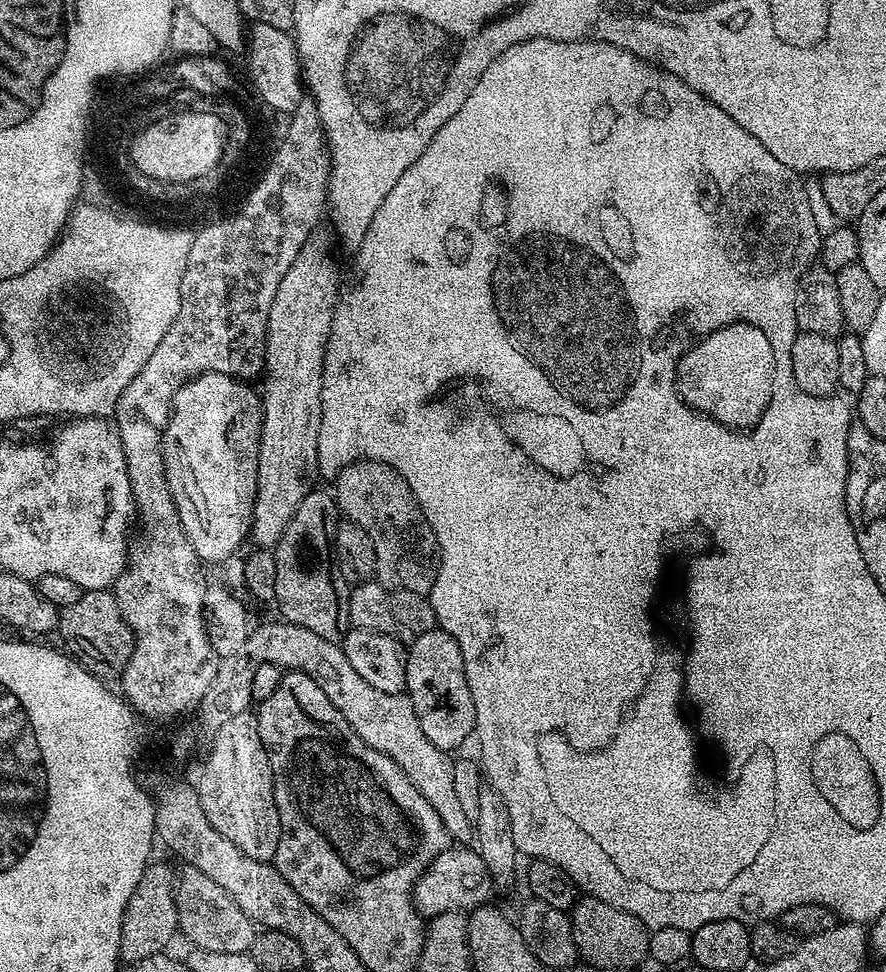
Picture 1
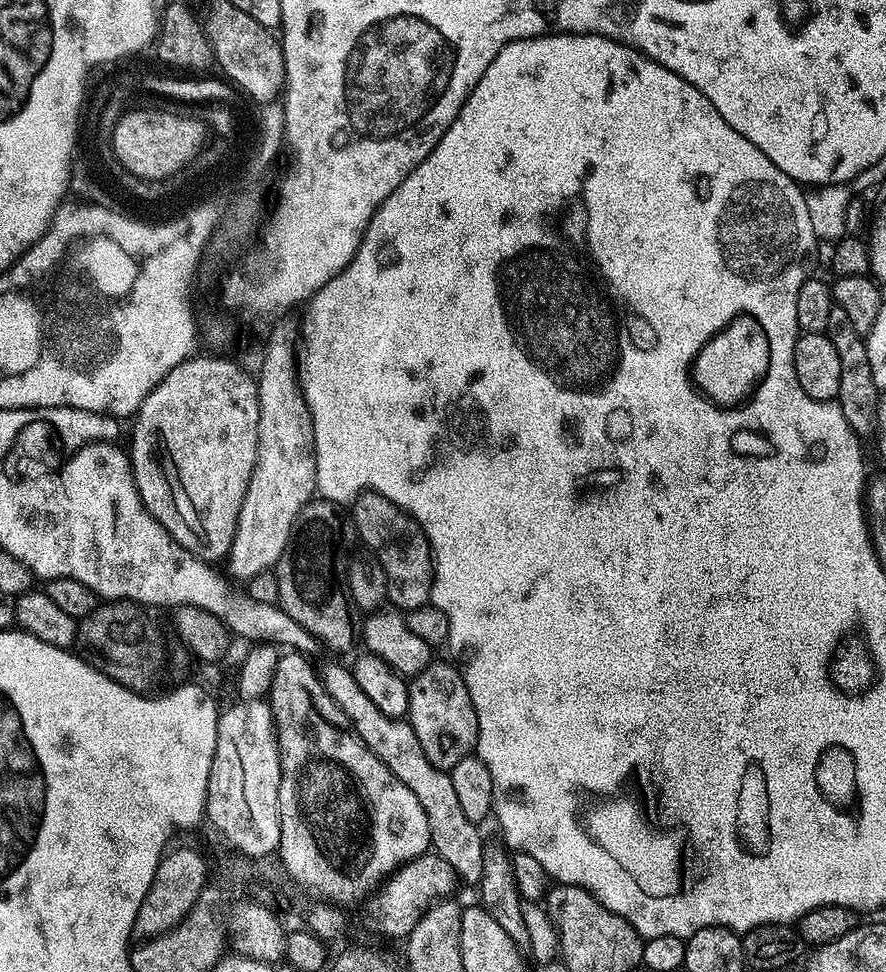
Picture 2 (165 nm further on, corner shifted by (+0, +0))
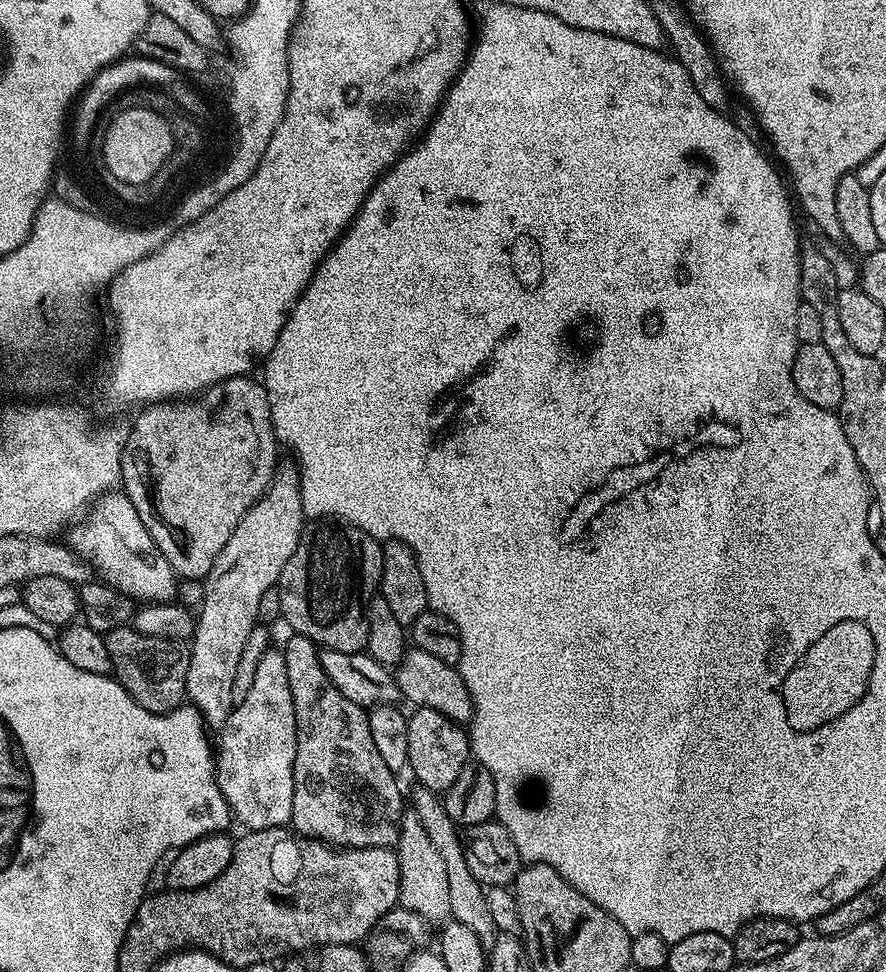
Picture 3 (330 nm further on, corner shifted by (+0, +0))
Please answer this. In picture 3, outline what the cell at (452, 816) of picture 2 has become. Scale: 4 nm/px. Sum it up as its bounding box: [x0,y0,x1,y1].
[410,786,497,950]

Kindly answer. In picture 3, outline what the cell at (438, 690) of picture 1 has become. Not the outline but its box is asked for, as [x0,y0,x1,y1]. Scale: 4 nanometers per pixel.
[408,708,470,794]

